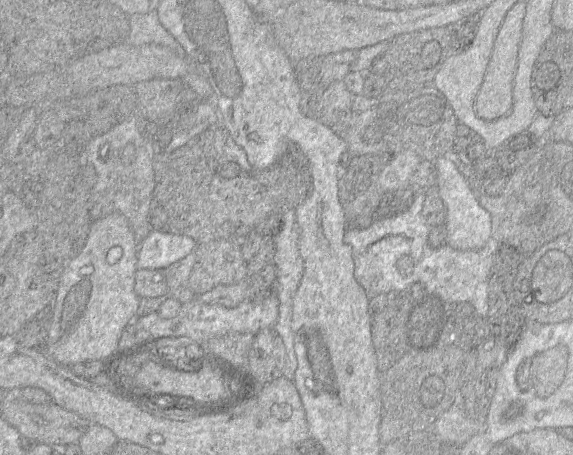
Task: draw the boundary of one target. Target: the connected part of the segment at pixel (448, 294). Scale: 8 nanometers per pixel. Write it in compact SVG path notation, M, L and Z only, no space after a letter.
M417 190L416 196L411 198L414 199L413 204L410 206L408 210L401 214L397 214L395 216L391 216L388 218L376 218L372 225L366 229L356 229L356 228L349 228L347 227L346 233L344 235L344 242L348 244L352 249L352 257L354 260L354 276L356 281L362 286L365 290L369 302L370 298L373 298L379 294L388 294L388 293L400 293L400 291L407 291L413 284L421 283L425 286L428 295L436 296L441 298L444 303L470 303L474 306L476 313L479 317L485 318L487 317L489 311L488 305L488 285L490 279L490 272L493 267L494 262L494 254L496 251L496 246L498 244L492 244L489 248L484 248L481 250L457 250L449 245L444 245L442 247L432 247L428 242L428 235L430 232L431 227L426 223L423 217L423 204L425 202L425 190Z

